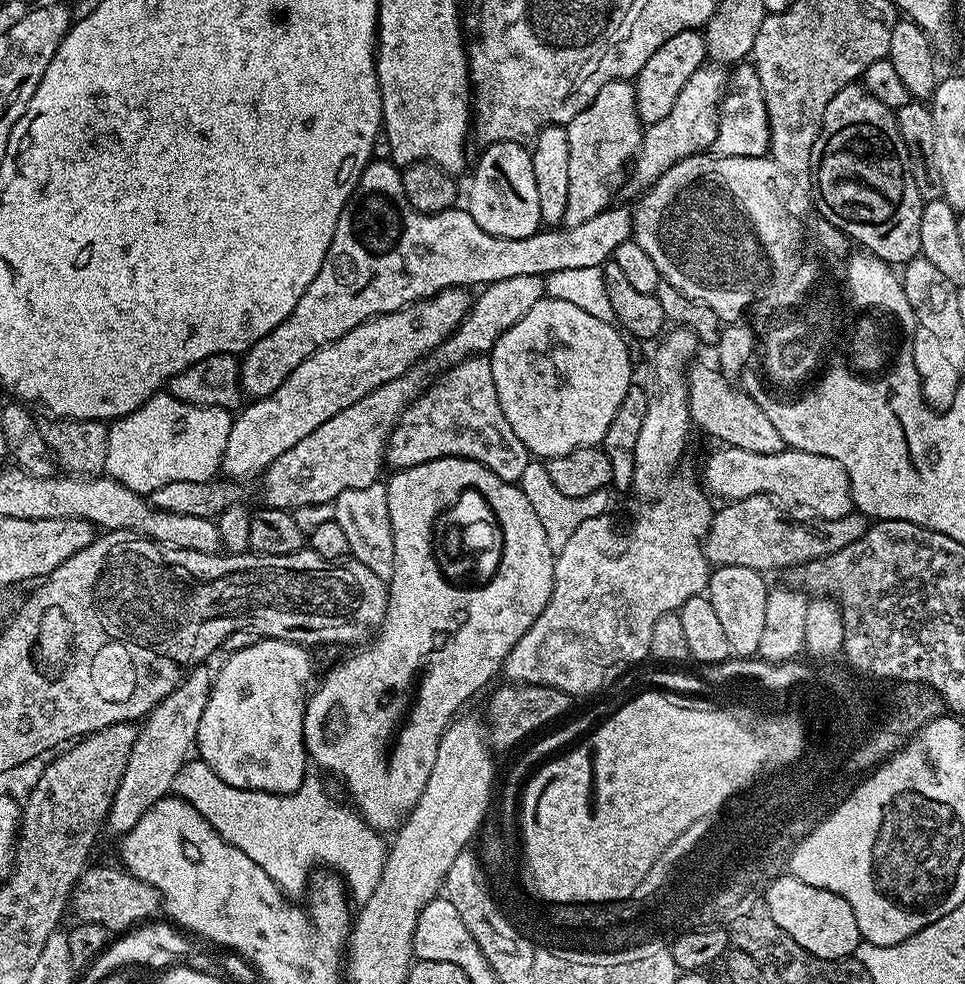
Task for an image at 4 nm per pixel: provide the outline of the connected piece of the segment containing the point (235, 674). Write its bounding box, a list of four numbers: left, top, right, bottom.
[195,638,313,796]

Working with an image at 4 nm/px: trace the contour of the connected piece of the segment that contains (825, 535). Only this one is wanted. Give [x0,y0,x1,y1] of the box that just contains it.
[704,496,870,574]

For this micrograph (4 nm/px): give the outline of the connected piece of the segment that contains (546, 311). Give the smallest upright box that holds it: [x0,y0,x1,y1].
[490,298,634,457]

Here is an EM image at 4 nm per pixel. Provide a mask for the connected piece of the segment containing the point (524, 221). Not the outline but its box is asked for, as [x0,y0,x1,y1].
[467,140,542,238]

